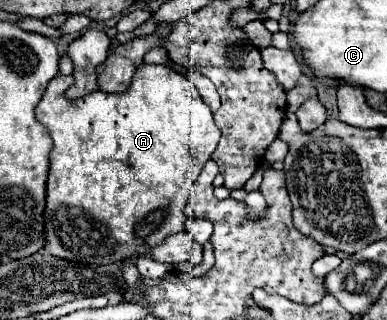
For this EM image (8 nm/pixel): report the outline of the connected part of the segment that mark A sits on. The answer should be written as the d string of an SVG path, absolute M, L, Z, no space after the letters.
M140 65L136 69L136 75L132 77L132 83L126 93L104 93L96 91L92 95L86 95L84 99L66 99L64 91L72 85L74 77L72 75L56 75L42 97L42 101L36 107L36 119L48 129L54 149L50 153L50 175L48 175L48 185L46 185L46 211L44 211L44 223L46 223L46 253L56 255L60 259L68 261L78 261L78 263L96 263L96 265L108 265L108 263L120 263L122 259L130 255L148 255L154 245L164 241L168 235L178 233L186 227L188 217L184 213L184 207L192 195L194 181L198 179L204 163L212 157L214 149L218 147L220 139L220 129L214 125L214 115L212 111L204 105L196 85L182 73L174 71L172 67L166 65Z

